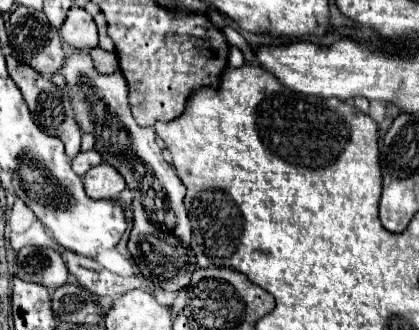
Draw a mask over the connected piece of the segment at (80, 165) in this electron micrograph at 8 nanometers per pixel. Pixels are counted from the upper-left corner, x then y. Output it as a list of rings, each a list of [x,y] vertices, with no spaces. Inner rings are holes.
[[[96,148],[88,150],[88,152],[80,152],[74,160],[72,160],[72,170],[78,174],[78,176],[84,176],[92,166],[100,164],[102,162],[102,156],[100,152],[96,152]]]

